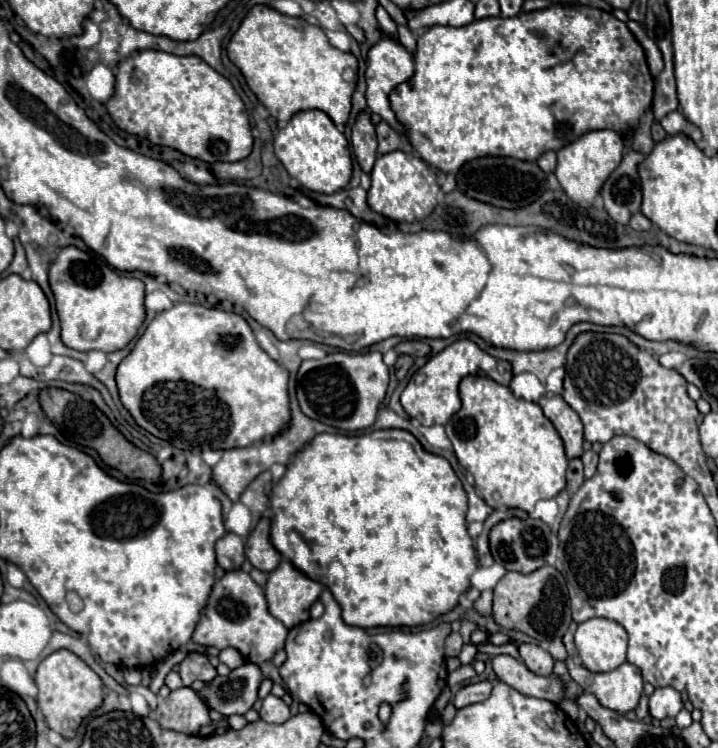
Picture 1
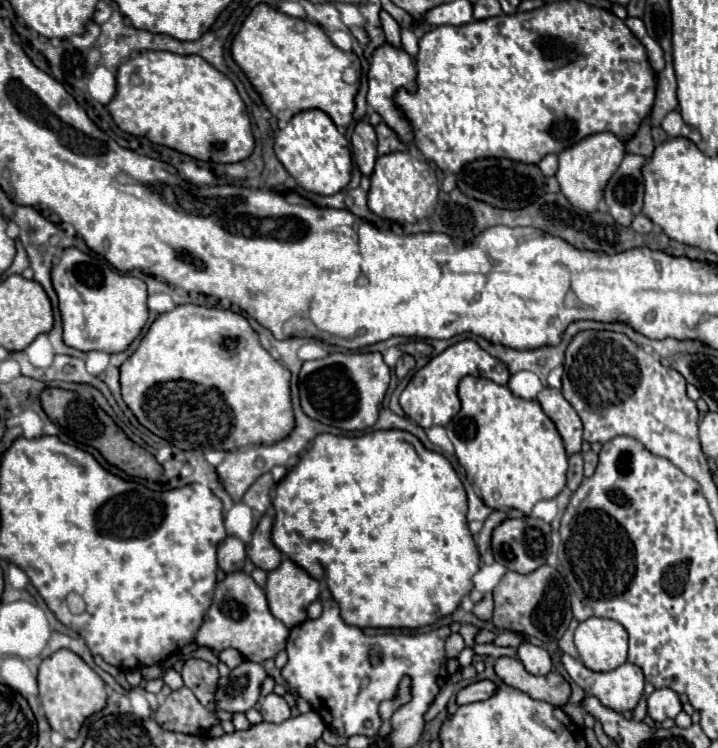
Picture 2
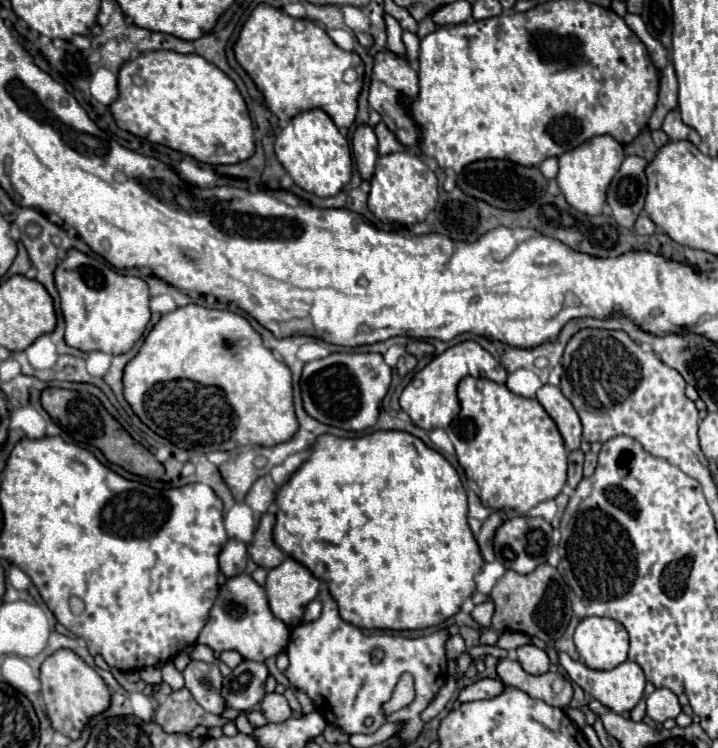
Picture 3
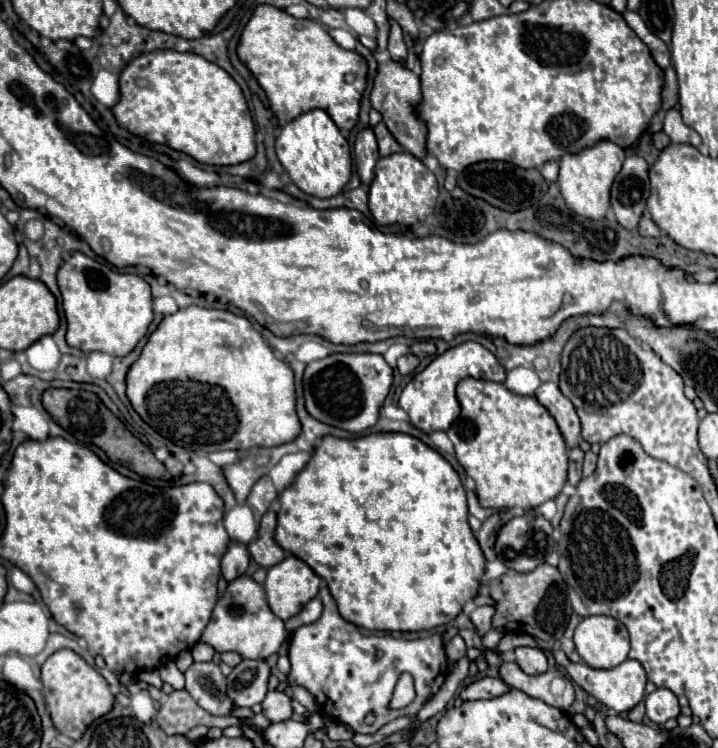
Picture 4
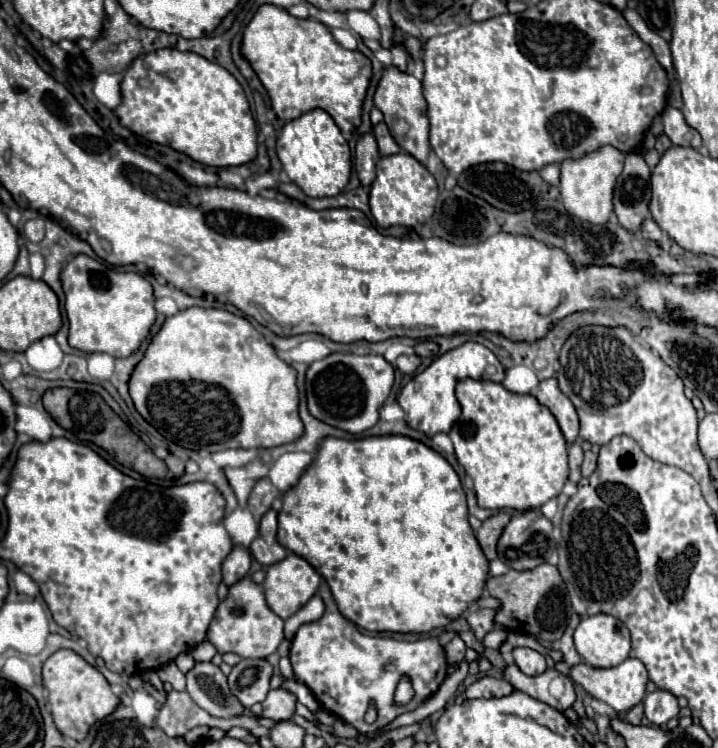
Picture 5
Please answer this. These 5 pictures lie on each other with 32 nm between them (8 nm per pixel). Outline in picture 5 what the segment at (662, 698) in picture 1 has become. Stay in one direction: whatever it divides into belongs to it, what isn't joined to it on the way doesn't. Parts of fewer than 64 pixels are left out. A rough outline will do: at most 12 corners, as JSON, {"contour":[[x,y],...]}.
{"contour":[[664,690],[646,694],[644,716],[656,726],[676,718],[676,696]]}

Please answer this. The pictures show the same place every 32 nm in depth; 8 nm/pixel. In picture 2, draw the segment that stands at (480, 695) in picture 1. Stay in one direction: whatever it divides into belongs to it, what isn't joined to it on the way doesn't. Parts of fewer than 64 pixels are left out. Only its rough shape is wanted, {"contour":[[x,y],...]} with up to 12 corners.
{"contour":[[480,680],[462,688],[456,702],[470,704],[494,696],[498,684]]}

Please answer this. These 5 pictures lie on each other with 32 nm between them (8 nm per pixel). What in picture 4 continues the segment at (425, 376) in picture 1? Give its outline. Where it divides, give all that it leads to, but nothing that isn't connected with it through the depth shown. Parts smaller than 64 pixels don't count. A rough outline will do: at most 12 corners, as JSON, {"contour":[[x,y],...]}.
{"contour":[[468,340],[416,374],[398,404],[426,434],[460,414],[466,376],[504,382],[494,354]]}

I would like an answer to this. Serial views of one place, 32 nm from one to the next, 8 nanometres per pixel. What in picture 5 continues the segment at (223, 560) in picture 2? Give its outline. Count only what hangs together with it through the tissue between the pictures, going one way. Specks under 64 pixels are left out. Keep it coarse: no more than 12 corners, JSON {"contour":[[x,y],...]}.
{"contour":[[234,546],[222,564],[230,588],[250,570],[250,554]]}

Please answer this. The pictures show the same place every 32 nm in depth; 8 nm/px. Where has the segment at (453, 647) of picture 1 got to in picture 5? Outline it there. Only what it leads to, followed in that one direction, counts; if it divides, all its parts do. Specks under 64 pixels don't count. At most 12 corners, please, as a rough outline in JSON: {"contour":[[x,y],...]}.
{"contour":[[460,636],[444,646],[448,664],[464,660],[466,646]]}

